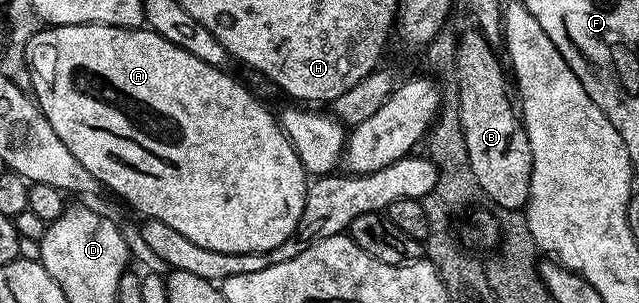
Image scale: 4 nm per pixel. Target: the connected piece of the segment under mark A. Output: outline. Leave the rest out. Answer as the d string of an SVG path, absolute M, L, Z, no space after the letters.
M56 24L54 26L40 27L38 32L31 37L25 48L25 59L28 68L31 70L32 84L30 91L33 93L34 99L37 101L37 107L43 111L43 116L49 122L49 126L53 126L53 130L57 130L57 138L61 138L61 142L65 146L69 146L69 154L73 154L73 158L77 158L77 162L81 162L81 166L85 166L85 170L89 170L89 174L93 174L93 178L103 185L108 193L116 192L125 203L131 208L136 208L140 212L140 217L148 220L160 220L165 222L165 226L173 226L173 230L177 230L177 234L185 234L185 238L189 238L189 242L197 242L197 246L205 246L205 250L215 250L224 252L225 254L249 254L250 252L268 252L274 248L279 248L281 242L292 239L296 235L299 219L305 210L305 202L307 201L307 186L309 183L309 174L303 168L301 158L295 153L295 148L291 145L291 139L283 130L283 125L275 116L266 108L264 101L256 96L254 92L250 92L244 84L238 79L235 80L222 67L206 64L201 62L201 58L193 58L193 54L189 54L189 50L181 50L177 46L173 46L173 42L169 42L165 38L161 38L161 34L151 31L150 28L144 26L141 28L119 28L116 24Z

